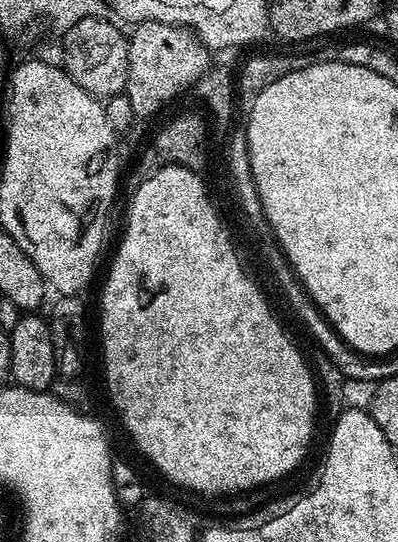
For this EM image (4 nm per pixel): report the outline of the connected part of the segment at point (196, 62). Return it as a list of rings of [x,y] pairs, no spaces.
[[[147,20],[134,26],[129,40],[129,68],[123,94],[131,101],[134,116],[153,115],[188,87],[196,88],[211,66],[211,51],[194,32],[171,23]]]

